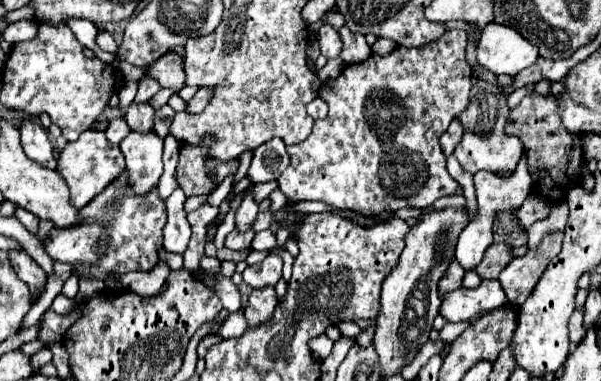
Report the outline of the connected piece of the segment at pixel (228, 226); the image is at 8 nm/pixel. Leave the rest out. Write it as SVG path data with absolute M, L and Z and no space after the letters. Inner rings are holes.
M229 211L224 221L218 226L217 233L214 239L214 244L219 250L224 248L224 241L226 236L235 229L235 211Z

